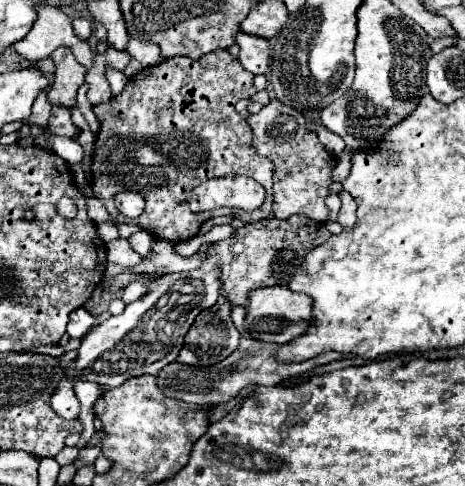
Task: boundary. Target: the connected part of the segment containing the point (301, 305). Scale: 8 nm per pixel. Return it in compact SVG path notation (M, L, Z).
M271 286L253 290L249 294L249 306L247 306L247 326L251 336L257 336L265 342L277 342L277 344L289 344L293 338L303 336L311 326L313 320L313 300L305 294L291 292L287 286Z

